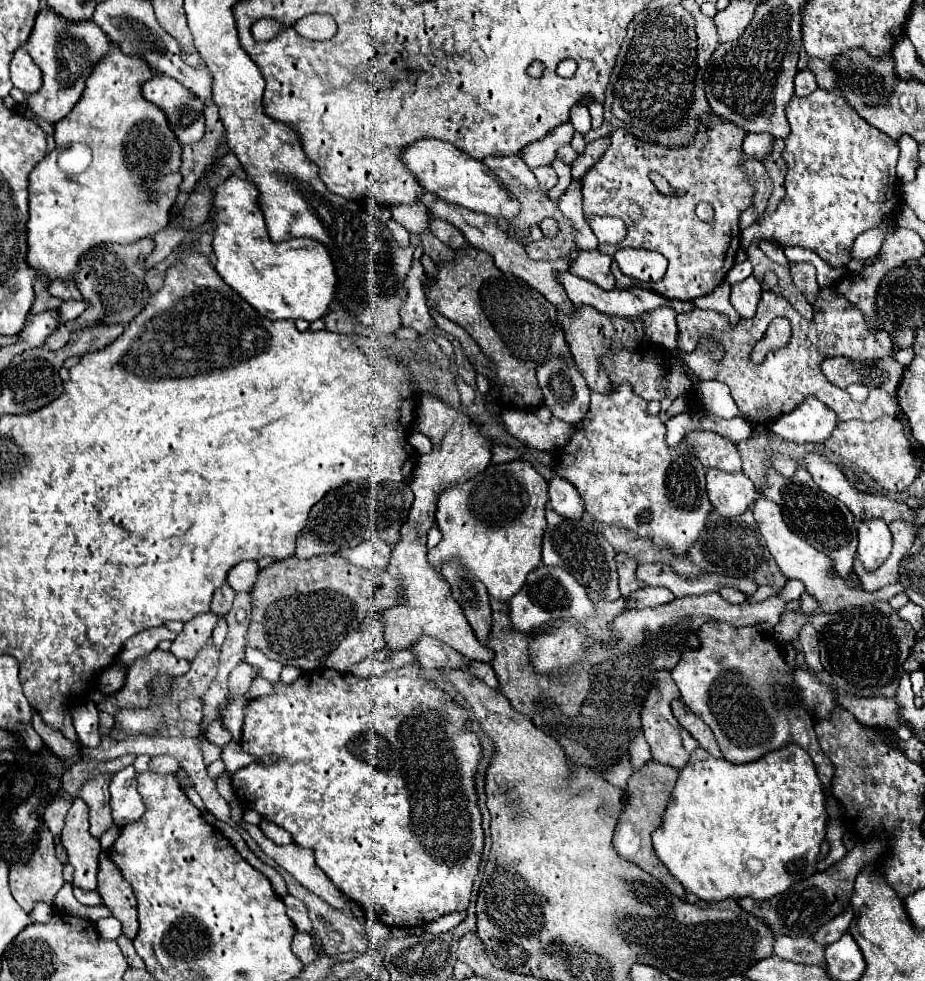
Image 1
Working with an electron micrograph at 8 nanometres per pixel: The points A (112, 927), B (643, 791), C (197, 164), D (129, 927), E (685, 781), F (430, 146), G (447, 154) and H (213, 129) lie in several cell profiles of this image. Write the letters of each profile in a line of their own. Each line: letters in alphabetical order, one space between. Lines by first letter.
A
B
C H
D
E
F G

